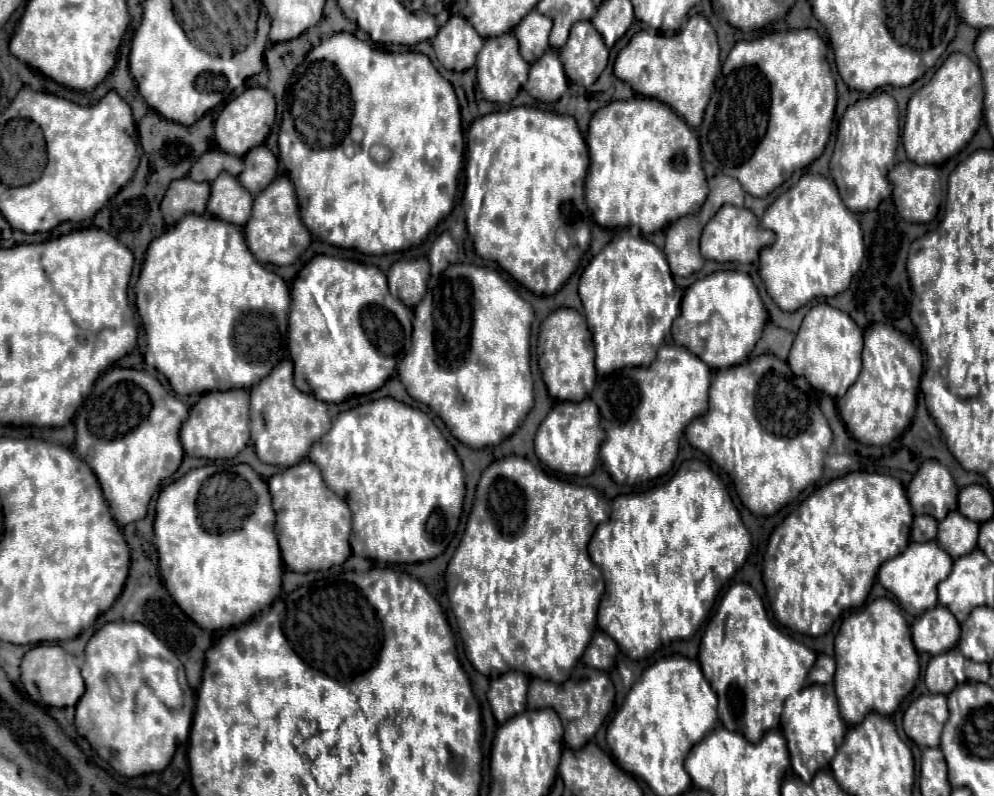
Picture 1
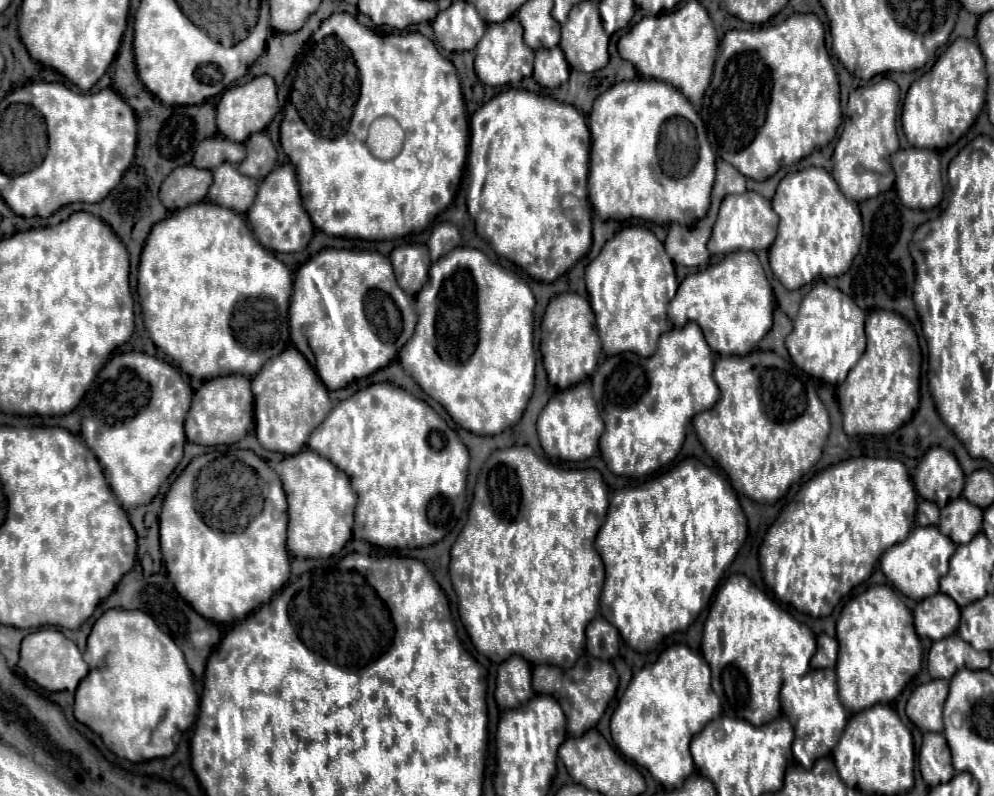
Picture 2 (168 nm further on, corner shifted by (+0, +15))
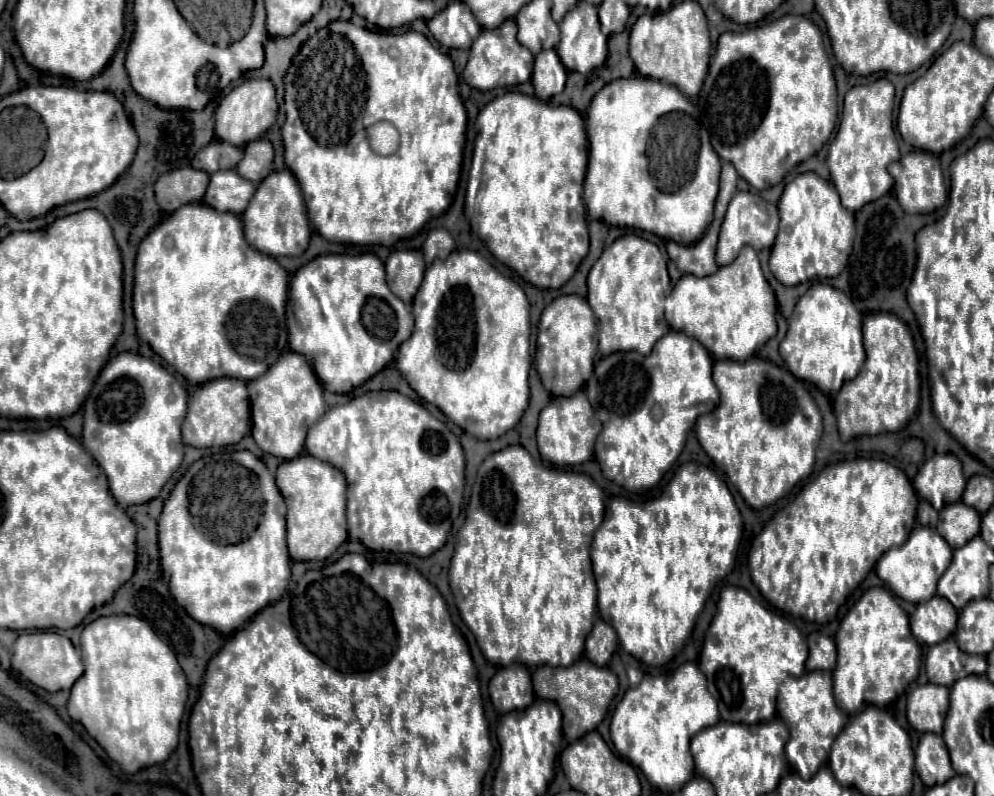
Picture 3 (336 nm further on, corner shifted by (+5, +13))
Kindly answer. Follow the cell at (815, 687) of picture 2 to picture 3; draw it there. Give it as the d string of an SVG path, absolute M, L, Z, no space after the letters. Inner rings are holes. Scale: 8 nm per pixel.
M808 671L800 677L788 677L778 693L776 709L790 733L786 743L786 759L802 779L810 779L822 765L820 759L826 757L828 761L832 741L846 723L846 715L834 703L830 671Z

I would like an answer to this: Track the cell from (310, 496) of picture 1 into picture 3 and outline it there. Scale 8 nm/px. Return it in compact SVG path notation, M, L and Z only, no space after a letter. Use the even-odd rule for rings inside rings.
M312 455L284 461L276 471L276 485L286 499L288 551L294 561L322 561L346 541L346 477L342 471Z

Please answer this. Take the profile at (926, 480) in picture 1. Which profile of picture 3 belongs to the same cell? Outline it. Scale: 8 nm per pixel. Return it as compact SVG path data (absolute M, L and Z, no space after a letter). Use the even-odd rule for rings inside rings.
M950 453L930 457L914 477L918 497L938 511L944 505L960 501L964 485L966 479L962 475L962 463Z

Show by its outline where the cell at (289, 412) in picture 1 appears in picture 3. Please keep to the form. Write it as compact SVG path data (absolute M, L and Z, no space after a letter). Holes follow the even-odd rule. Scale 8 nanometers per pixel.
M288 351L258 379L248 383L252 403L252 437L256 445L276 457L294 459L304 447L308 429L324 415L326 403L322 385L318 383L310 363L294 351Z

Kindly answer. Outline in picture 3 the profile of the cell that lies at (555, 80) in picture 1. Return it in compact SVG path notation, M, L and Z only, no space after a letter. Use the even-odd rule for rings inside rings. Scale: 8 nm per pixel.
M554 49L540 51L534 61L534 73L532 73L532 85L536 89L536 95L544 101L548 101L552 95L560 93L566 83L566 67L562 67L562 61L558 59Z

